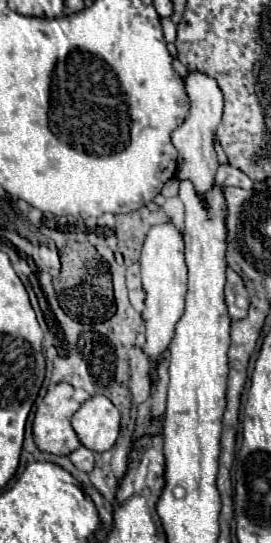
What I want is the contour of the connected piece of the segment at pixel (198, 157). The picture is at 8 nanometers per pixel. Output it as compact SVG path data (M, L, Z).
M188 73L184 83L186 83L186 93L190 97L190 113L184 119L184 123L176 127L172 133L172 143L178 149L176 179L190 181L196 193L200 195L202 203L206 205L204 193L208 193L216 185L214 175L220 165L216 159L216 151L214 151L214 139L216 139L216 127L222 119L224 99L222 99L222 91L218 89L218 83L212 77L206 77L204 73Z

